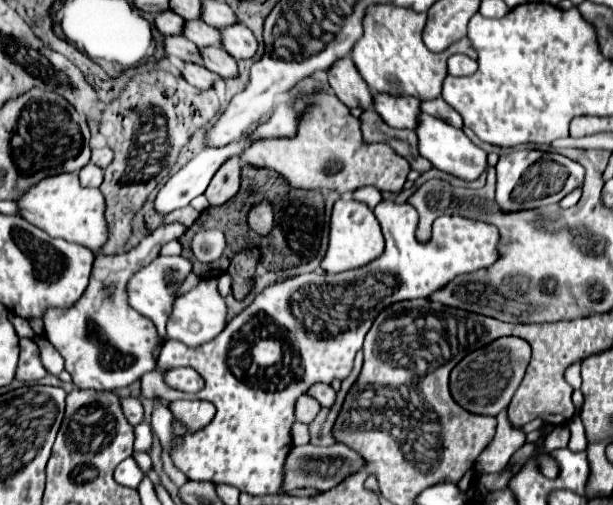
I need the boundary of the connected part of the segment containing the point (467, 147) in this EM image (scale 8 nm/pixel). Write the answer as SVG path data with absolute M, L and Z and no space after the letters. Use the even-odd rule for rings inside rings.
M421 113L415 133L419 139L419 155L423 155L427 161L431 161L431 165L439 167L441 171L447 171L447 173L467 179L467 181L473 181L487 169L487 153L483 149L479 149L461 129L455 129L455 127L443 123L441 119Z

